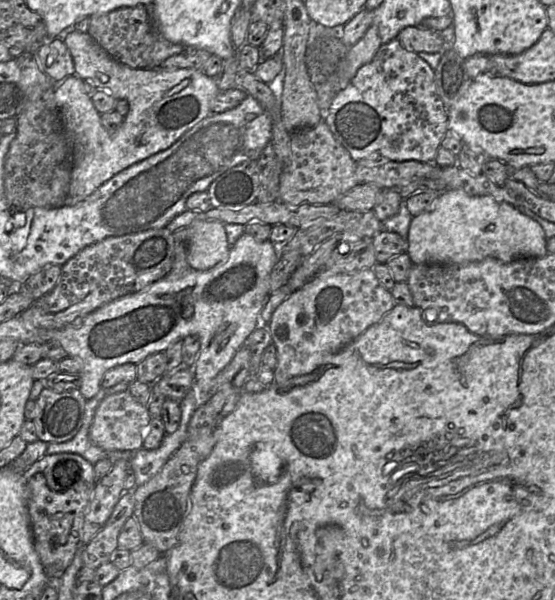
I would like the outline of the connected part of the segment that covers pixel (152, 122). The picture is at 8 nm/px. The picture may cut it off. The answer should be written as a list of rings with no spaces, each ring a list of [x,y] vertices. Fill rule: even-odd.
[[[70,32],[64,43],[75,68],[75,75],[55,82],[54,86],[54,100],[72,151],[70,187],[65,206],[83,201],[119,172],[168,149],[185,132],[211,114],[210,102],[220,92],[213,78],[194,69],[165,71],[130,68],[114,60],[87,32]],[[185,79],[190,80],[189,84],[174,93],[173,87]],[[83,80],[91,80],[99,90],[128,102],[128,113],[116,132],[108,133],[101,125],[100,114],[85,92]]]

